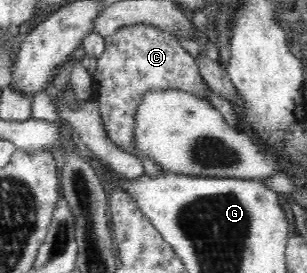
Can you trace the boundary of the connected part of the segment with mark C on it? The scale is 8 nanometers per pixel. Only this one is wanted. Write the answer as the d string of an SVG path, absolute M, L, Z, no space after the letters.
M136 24L123 26L122 29L116 30L115 33L105 37L105 49L103 53L96 58L98 68L94 70L94 91L98 94L98 106L101 119L107 133L108 138L112 140L112 144L118 145L120 149L135 156L134 146L134 114L137 113L137 106L140 104L144 92L154 89L176 88L188 93L194 93L198 97L208 101L211 104L206 93L206 82L203 75L200 74L199 67L195 58L189 53L176 39L168 36L168 33L161 32L158 28L153 28L148 24Z

